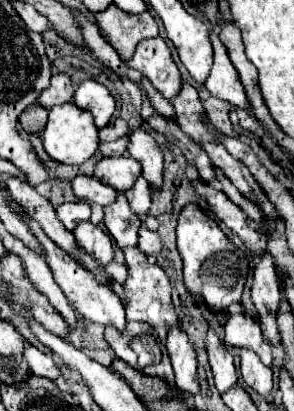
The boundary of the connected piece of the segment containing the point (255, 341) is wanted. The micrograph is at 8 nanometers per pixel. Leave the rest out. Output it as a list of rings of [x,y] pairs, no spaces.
[[[238,312],[238,314],[230,314],[226,324],[226,342],[232,344],[234,348],[250,348],[254,350],[260,360],[270,366],[272,364],[272,346],[264,340],[260,322],[250,314],[250,312]]]

